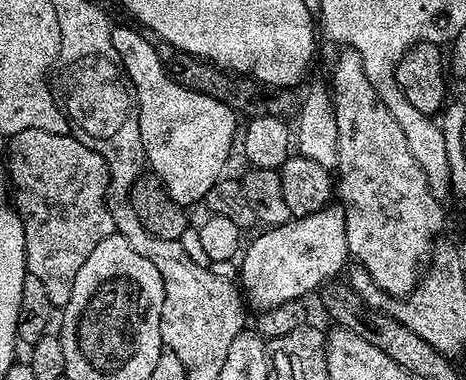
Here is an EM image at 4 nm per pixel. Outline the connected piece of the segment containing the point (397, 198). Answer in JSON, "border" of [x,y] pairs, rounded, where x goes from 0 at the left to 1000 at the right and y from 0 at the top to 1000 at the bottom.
{"border":[[[758,132],[727,137],[734,139],[708,189],[704,239],[717,297],[712,334],[725,345],[721,505],[727,518],[734,513],[730,537],[742,553],[749,671],[790,708],[794,729],[815,763],[824,763],[835,779],[878,779],[901,745],[897,692],[906,682],[908,692],[925,671],[942,629],[938,621],[957,589],[957,547],[927,516],[918,468],[884,411],[865,342],[858,342],[856,324],[830,289],[828,266],[813,258],[798,216],[790,216],[768,145]]]}

